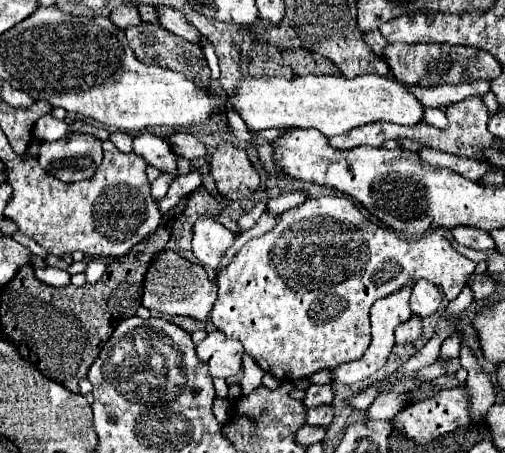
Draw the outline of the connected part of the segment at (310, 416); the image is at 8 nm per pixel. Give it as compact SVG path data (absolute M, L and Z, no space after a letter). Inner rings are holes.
M316 406L310 408L306 414L306 426L328 426L332 422L334 408L332 406Z

